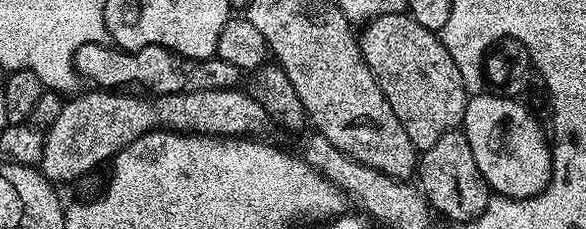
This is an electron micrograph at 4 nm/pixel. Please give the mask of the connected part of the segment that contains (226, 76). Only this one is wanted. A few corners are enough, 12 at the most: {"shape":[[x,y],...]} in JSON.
{"shape":[[100,42],[74,53],[79,79],[154,96],[232,90],[244,78],[217,56]]}

